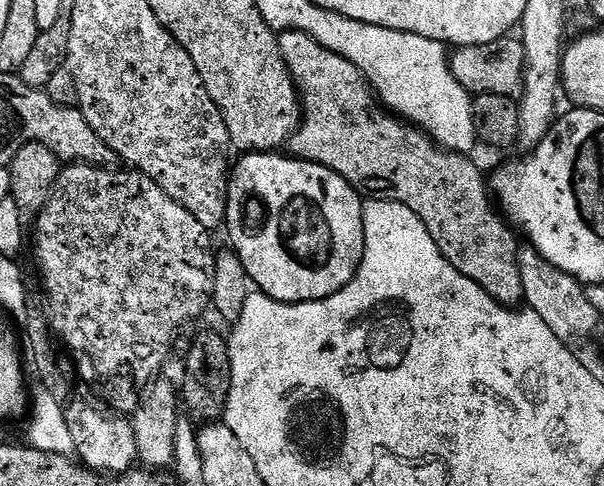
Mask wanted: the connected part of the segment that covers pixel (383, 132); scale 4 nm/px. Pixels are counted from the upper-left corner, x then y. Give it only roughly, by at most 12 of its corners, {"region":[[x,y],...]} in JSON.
{"region":[[284,30],[290,153],[405,204],[502,306],[521,243],[482,172],[384,109],[357,64]]}

